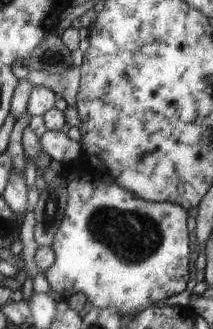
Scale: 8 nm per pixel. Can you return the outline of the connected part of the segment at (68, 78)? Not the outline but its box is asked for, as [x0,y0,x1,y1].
[28,66,81,107]

